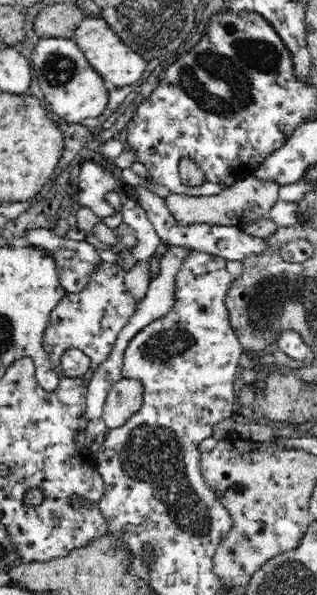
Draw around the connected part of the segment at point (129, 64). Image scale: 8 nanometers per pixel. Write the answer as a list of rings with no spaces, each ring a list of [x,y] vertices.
[[[86,17],[75,28],[71,39],[74,39],[74,42],[78,44],[79,49],[82,50],[83,57],[102,76],[103,81],[110,80],[110,83],[114,83],[117,88],[132,85],[134,81],[138,81],[142,77],[142,73],[146,69],[147,61],[122,42],[114,29],[102,18]]]

